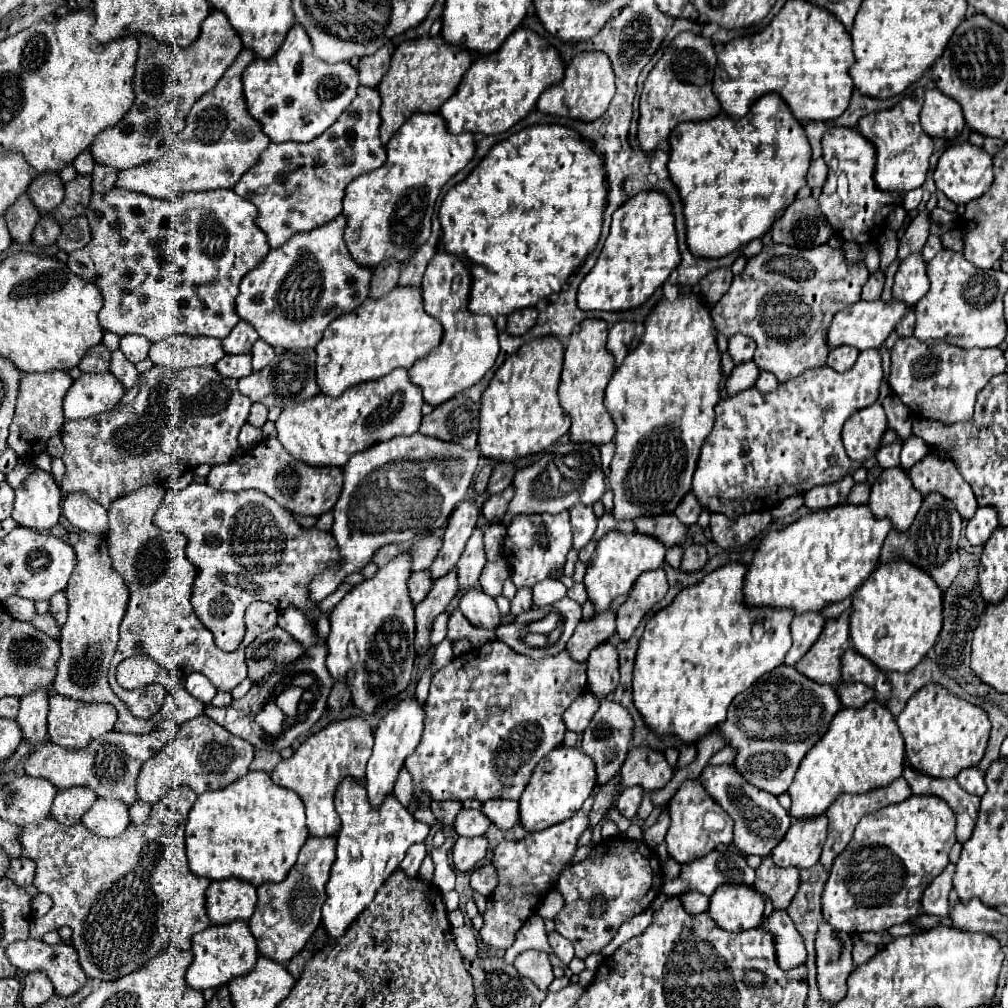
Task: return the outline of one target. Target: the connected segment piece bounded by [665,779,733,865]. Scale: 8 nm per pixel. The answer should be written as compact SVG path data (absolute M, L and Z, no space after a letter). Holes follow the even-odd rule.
M695 779L695 781L685 781L681 785L681 789L675 793L675 797L671 799L669 805L669 815L671 815L671 827L667 831L665 843L667 843L667 853L671 859L675 859L679 865L687 865L695 859L701 859L703 855L711 853L717 849L717 845L729 845L733 841L733 827L727 827L729 817L727 813L719 807L719 803L715 803L703 789L703 785ZM715 811L725 819L725 829L719 833L707 833L703 829L703 817L705 813Z

